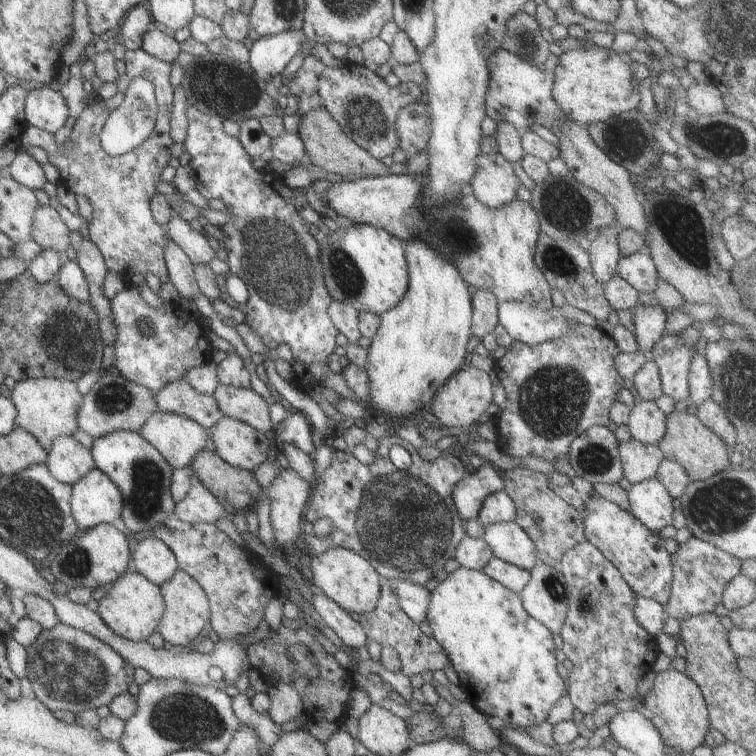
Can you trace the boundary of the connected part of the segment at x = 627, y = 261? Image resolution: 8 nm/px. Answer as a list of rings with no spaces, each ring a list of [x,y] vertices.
[[[646,250],[620,258],[615,274],[637,293],[651,294],[658,282],[655,266]]]

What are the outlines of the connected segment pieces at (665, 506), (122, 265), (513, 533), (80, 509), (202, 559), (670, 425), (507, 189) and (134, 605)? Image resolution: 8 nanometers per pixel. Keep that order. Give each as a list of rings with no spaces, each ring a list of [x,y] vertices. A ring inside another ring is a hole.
[[[653,477],[633,484],[627,490],[626,498],[629,513],[647,530],[660,531],[664,526],[671,525],[672,499]]]
[[[140,49],[133,51],[127,50],[123,58],[123,63],[125,64],[125,72],[123,75],[118,75],[115,80],[117,92],[108,100],[99,100],[95,104],[86,105],[81,110],[81,114],[73,122],[70,122],[69,129],[71,132],[69,132],[69,136],[67,136],[67,140],[63,142],[61,148],[57,146],[53,134],[31,126],[26,127],[23,133],[20,134],[20,145],[27,147],[34,145],[45,151],[45,155],[48,155],[48,162],[58,168],[61,184],[63,184],[64,188],[88,200],[91,206],[88,238],[97,250],[99,250],[101,258],[103,258],[103,266],[105,266],[107,272],[113,270],[113,272],[119,272],[119,274],[125,274],[126,276],[129,273],[140,274],[143,278],[145,278],[147,273],[150,273],[158,278],[161,284],[164,284],[169,282],[167,268],[163,260],[163,242],[165,242],[166,229],[153,221],[149,209],[149,200],[151,200],[151,196],[156,192],[155,184],[159,182],[160,174],[169,161],[170,154],[168,153],[168,146],[174,142],[168,134],[151,132],[147,136],[147,139],[143,140],[143,143],[139,144],[136,148],[121,155],[107,155],[103,152],[98,137],[101,128],[106,122],[107,116],[111,112],[114,112],[115,108],[121,103],[123,92],[127,88],[127,82],[131,78],[145,78],[145,80],[149,80],[152,88],[155,88],[154,98],[157,98],[157,100],[171,100],[173,89],[171,90],[169,83],[170,64],[156,60],[148,56],[147,52],[141,51]]]
[[[493,522],[483,525],[481,540],[493,557],[529,571],[535,564],[535,546],[529,536],[514,522]]]
[[[92,469],[71,484],[68,506],[80,533],[97,524],[119,525],[123,498],[103,472]]]
[[[172,514],[167,516],[159,526],[155,526],[153,530],[149,528],[147,532],[126,533],[130,557],[133,549],[139,541],[152,536],[161,540],[165,546],[169,546],[169,550],[173,552],[178,570],[183,570],[185,574],[191,576],[199,587],[203,590],[208,602],[209,621],[207,628],[213,629],[213,632],[221,638],[233,638],[239,640],[241,636],[245,636],[247,632],[253,632],[259,626],[261,618],[263,619],[263,607],[267,602],[270,594],[266,583],[261,580],[261,576],[256,574],[249,560],[249,554],[238,548],[223,532],[217,530],[214,524],[210,523],[185,523],[174,518]]]
[[[671,412],[664,420],[663,438],[657,442],[659,452],[666,460],[679,464],[691,481],[703,481],[731,466],[731,450],[709,428],[703,426],[695,415]]]
[[[480,153],[475,158],[475,174],[471,176],[467,191],[483,206],[507,204],[516,199],[520,181],[511,164],[497,154]]]
[[[136,571],[124,572],[123,576],[111,582],[107,592],[97,600],[96,614],[116,636],[131,641],[145,641],[155,632],[163,614],[163,600],[157,585],[140,576]]]

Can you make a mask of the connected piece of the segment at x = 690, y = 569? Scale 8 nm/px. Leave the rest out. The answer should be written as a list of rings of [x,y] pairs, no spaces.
[[[695,537],[677,544],[675,553],[669,554],[669,558],[671,568],[669,597],[662,608],[666,617],[675,618],[677,621],[701,612],[712,612],[713,608],[720,603],[721,592],[727,586],[727,582],[739,575],[739,559]]]

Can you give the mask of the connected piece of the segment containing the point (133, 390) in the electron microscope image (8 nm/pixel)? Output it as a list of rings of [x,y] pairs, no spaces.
[[[107,371],[100,373],[89,392],[82,396],[81,404],[75,414],[77,430],[83,431],[97,440],[111,432],[129,431],[137,433],[139,426],[157,411],[153,394],[143,386],[137,386],[125,380],[119,374],[109,374]]]

